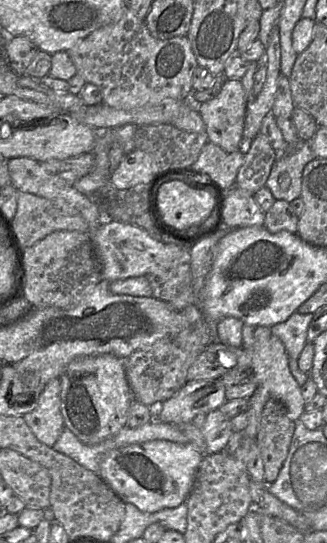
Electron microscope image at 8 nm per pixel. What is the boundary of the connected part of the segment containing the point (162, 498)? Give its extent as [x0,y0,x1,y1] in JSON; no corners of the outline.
[99,440,203,512]

